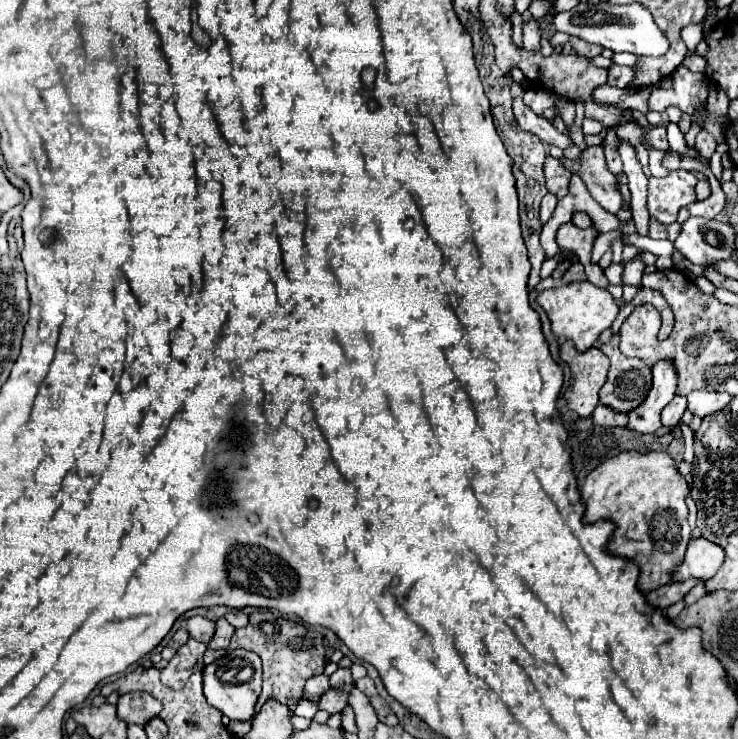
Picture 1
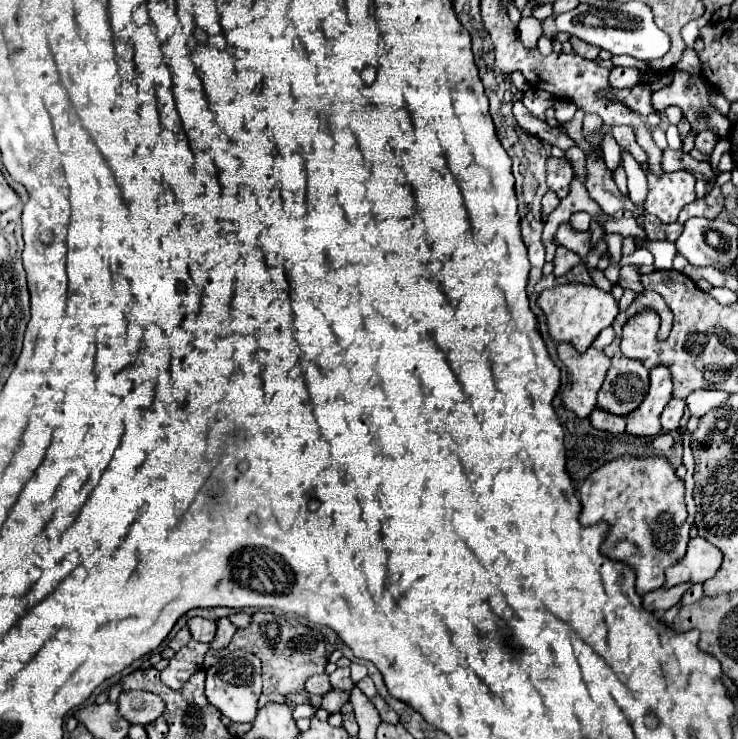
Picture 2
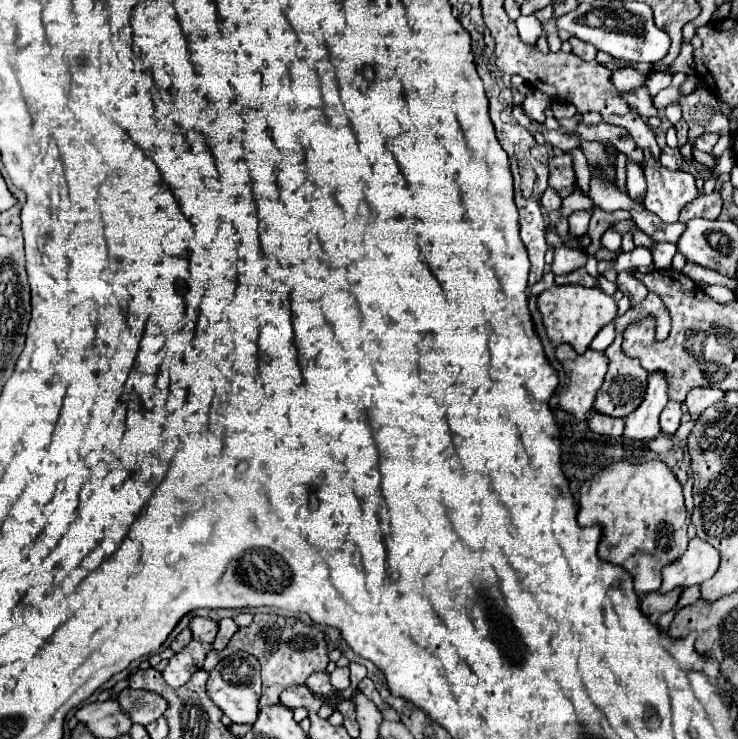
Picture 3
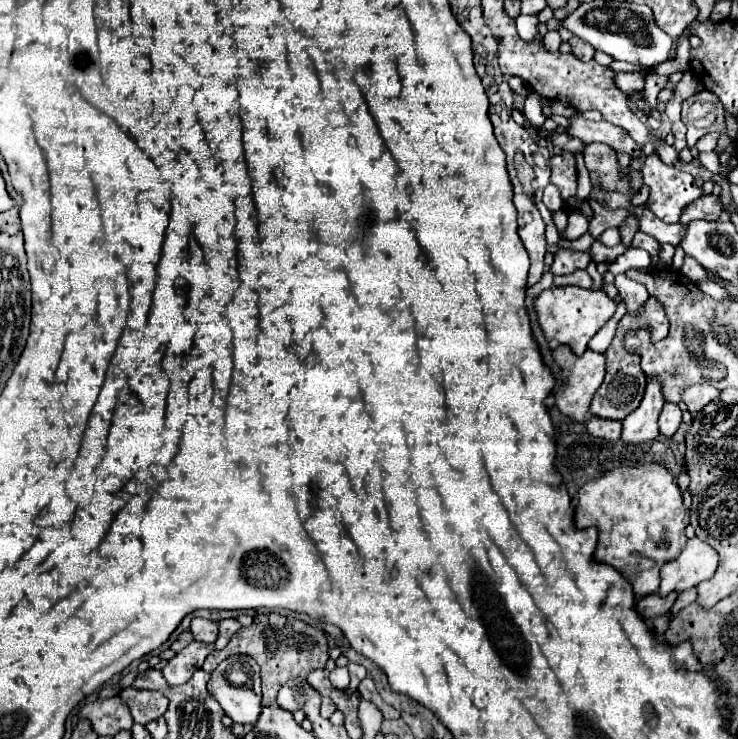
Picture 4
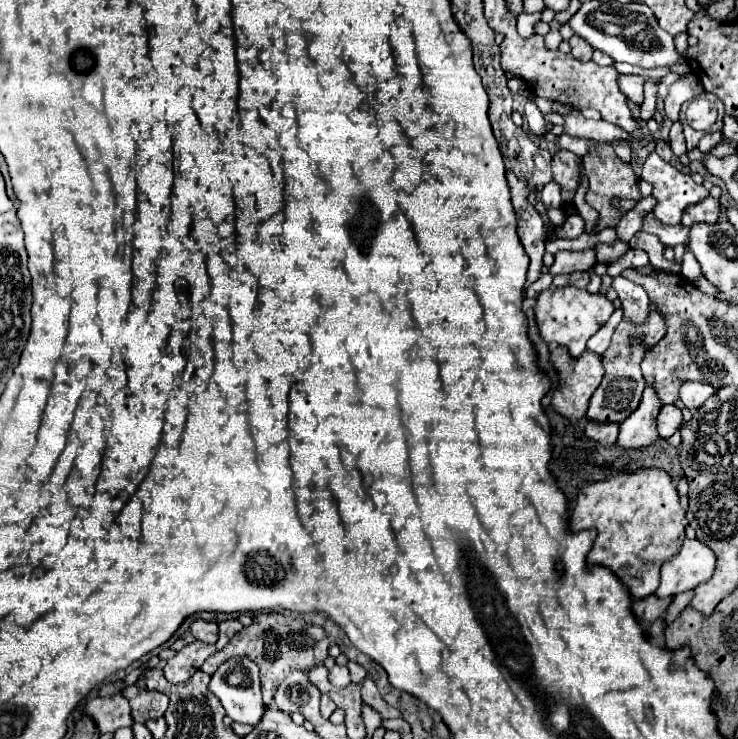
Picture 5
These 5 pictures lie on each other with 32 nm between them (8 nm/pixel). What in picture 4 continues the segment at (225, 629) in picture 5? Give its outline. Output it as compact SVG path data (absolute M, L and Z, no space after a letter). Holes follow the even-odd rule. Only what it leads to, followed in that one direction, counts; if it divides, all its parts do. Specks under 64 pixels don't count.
M220 620L220 632L218 632L218 640L214 642L214 648L222 650L240 628L242 626L236 620Z

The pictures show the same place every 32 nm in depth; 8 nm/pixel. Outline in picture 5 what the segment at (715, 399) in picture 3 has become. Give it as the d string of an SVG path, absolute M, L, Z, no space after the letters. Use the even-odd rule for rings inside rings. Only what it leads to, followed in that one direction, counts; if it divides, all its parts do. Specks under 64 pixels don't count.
M684 382L680 388L680 400L686 404L690 412L696 412L696 408L700 408L700 404L704 404L704 400L708 400L714 394L716 388L704 382Z

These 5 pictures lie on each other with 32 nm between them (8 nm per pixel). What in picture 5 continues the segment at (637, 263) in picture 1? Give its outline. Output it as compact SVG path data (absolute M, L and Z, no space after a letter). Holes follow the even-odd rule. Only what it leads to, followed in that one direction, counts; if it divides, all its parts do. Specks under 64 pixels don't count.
M616 276L612 286L616 288L618 298L622 302L624 318L630 318L632 322L640 324L648 314L648 302L650 302L644 288L640 288L640 284L634 284L624 276Z

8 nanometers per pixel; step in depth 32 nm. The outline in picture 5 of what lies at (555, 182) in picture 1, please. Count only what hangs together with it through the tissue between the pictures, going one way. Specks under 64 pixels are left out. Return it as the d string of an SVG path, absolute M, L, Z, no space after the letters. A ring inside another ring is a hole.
M560 150L552 158L552 174L554 174L552 180L560 184L564 202L570 202L578 190L578 182L580 182L578 162L580 158L568 150Z

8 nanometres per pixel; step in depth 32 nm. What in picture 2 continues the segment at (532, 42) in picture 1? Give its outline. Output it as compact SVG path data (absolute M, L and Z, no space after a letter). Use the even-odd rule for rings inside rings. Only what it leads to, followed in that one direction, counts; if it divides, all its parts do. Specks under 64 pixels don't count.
M534 16L520 20L520 40L528 50L536 48L540 36L542 36L542 26Z

